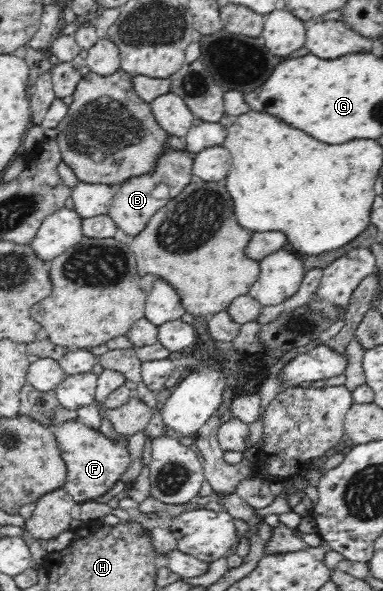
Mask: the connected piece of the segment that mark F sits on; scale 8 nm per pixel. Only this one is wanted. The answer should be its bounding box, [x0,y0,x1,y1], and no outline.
[54,419,129,504]

